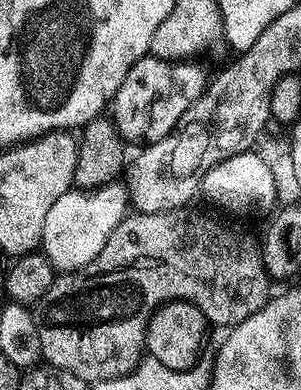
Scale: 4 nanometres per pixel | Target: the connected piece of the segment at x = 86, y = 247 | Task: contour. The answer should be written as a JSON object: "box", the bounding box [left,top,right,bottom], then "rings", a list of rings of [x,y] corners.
{"box":[40,184,130,272],"rings":[[[106,184],[96,190],[70,188],[63,196],[59,196],[59,200],[51,204],[51,209],[47,212],[47,220],[43,220],[43,236],[40,244],[40,249],[54,271],[68,272],[91,264],[91,260],[95,260],[95,256],[103,252],[103,244],[107,244],[111,232],[115,232],[115,228],[127,217],[130,206],[128,189],[121,184]]]}

